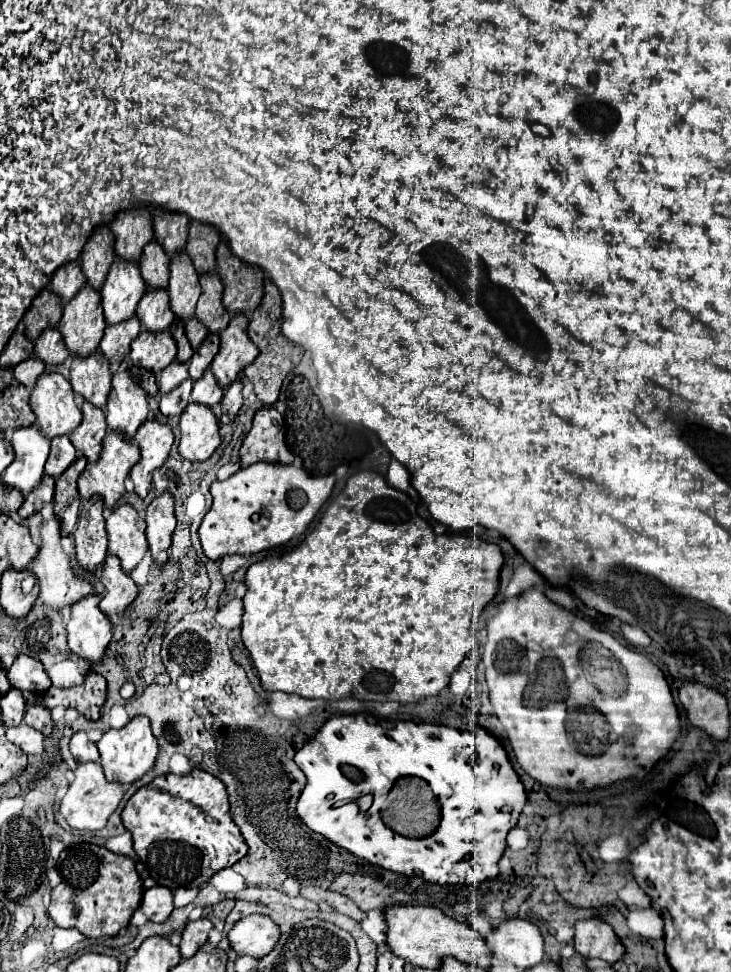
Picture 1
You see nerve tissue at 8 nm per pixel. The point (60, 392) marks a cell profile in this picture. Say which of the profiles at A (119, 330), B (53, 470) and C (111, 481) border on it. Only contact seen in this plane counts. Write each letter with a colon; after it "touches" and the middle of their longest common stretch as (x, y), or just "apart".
A: apart
B: touches (59, 436)
C: apart

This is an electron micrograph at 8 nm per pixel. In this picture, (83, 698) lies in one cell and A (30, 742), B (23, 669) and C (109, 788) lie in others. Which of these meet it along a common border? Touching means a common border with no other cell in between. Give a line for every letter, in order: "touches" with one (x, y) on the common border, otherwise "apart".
A: apart
B: touches (44, 691)
C: apart

